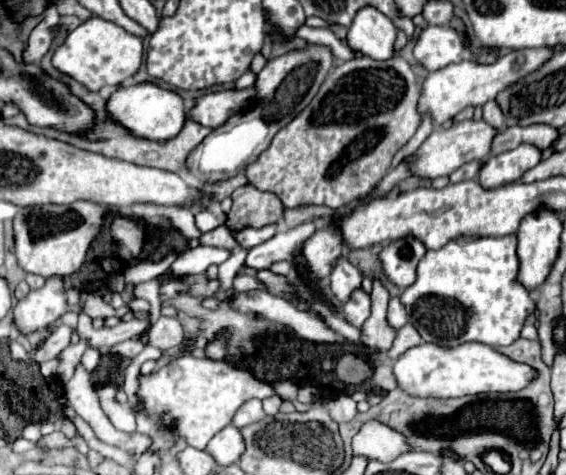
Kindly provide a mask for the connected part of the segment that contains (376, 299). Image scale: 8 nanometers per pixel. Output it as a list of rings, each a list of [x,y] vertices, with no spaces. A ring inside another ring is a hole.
[[[373,278],[373,292],[371,292],[371,316],[361,326],[361,342],[367,348],[375,350],[389,350],[393,346],[397,330],[387,322],[387,302],[389,290],[381,284],[381,280]]]

